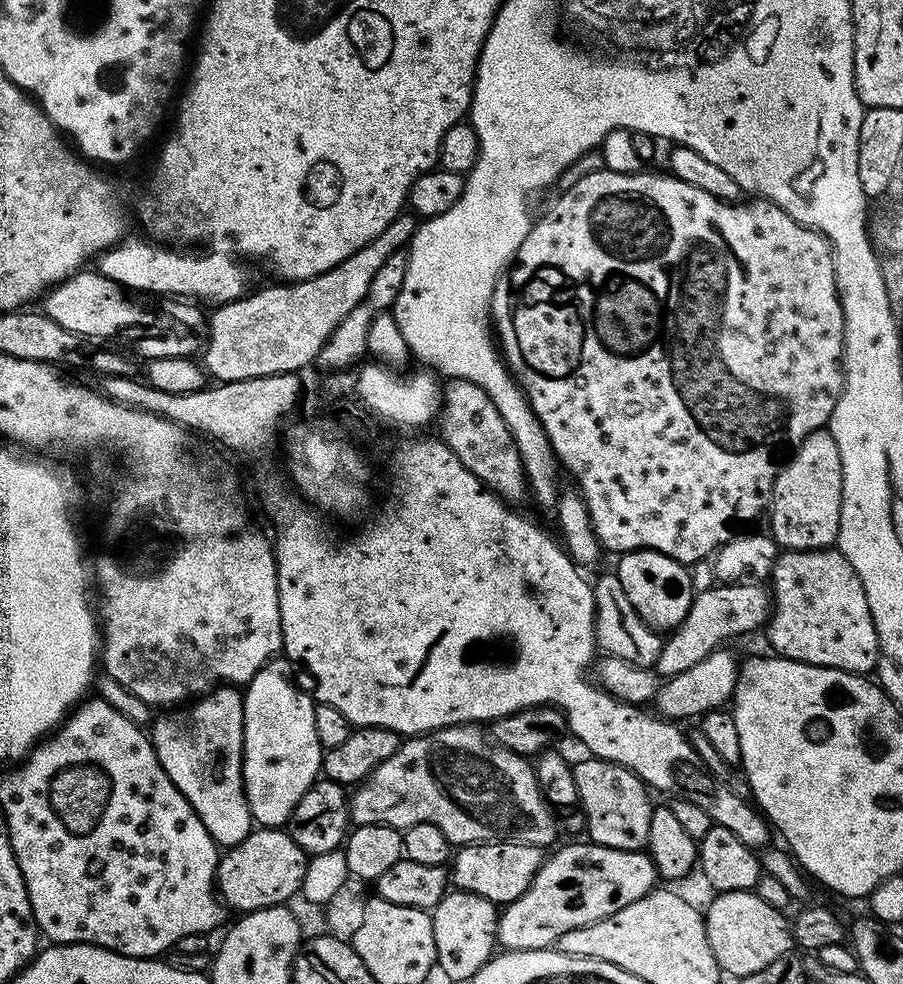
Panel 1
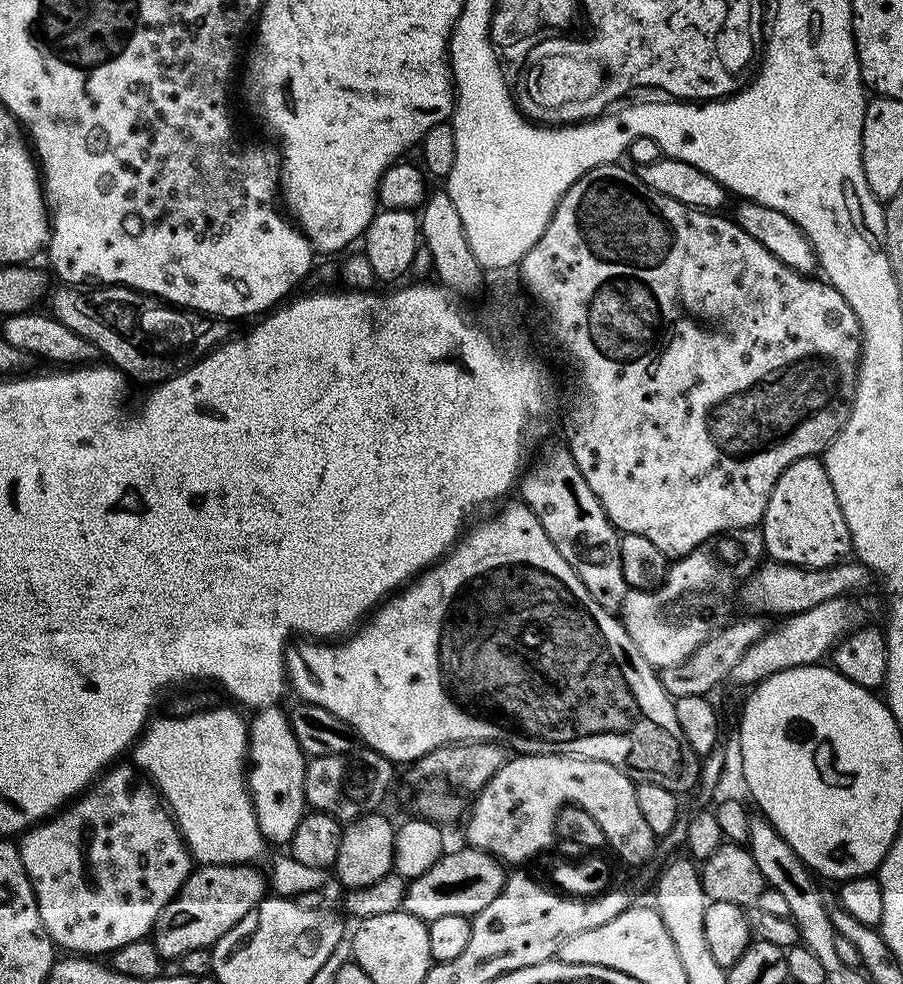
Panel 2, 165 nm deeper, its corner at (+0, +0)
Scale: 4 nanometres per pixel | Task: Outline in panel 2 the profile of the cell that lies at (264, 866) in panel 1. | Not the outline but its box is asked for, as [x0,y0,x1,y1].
[150,864,266,962]

